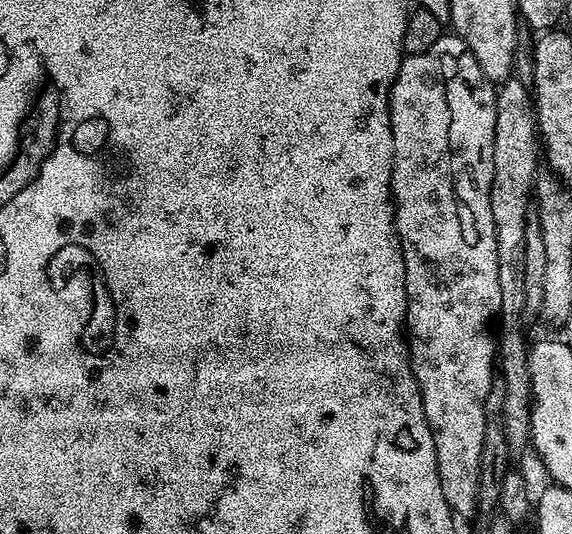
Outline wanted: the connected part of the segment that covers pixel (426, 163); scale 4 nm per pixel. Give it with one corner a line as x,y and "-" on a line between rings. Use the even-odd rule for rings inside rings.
441,33
440,39
433,46
426,48
426,52
418,52
417,54
407,55
401,61
400,71
394,80
391,90
388,91
388,115
390,116
390,124
392,125
392,135
394,136
394,160
392,161
392,201
394,203
394,213
396,216
396,234
400,237
400,247
402,248
402,256
404,257
404,267
406,268
406,296
408,297
408,313
406,315
406,345
408,348
408,359
412,362
412,371
416,377
416,383
420,389
422,396
422,404
426,412
426,420
430,432
434,436
434,452
436,453
436,463
438,464
438,480
442,488
442,496
446,496
446,504
451,508
453,515
468,518
471,514
477,513
476,501
478,500
478,472
480,471
480,457
482,456
482,435
486,433
486,417
485,417
485,399
489,395
491,380
494,375
494,367
498,362
496,353
497,335
494,333
494,323
497,321
500,305
502,304
502,288
498,288
498,244
496,240
490,240
484,232
480,236
478,246
474,248
474,242
466,242
466,234
464,234
464,222
466,222
466,214
460,192
458,192
458,182
456,182
456,166
452,160
452,152
450,152
450,144
448,144
448,128
452,126
452,120
446,116
446,100
442,96
442,92
446,90
446,86
472,86
472,92
478,92
476,96
476,104
480,102
480,112
484,112
484,148
490,136
490,128
494,128
494,112
496,111
496,92
497,87
487,78
482,72
482,68
478,68
478,60
474,60
474,56
470,52
470,48
466,48
466,44
460,38
457,38
455,33
-
432,108
436,110
436,116
430,116

